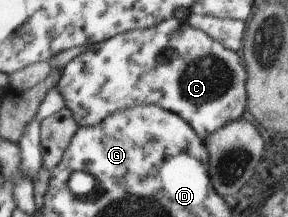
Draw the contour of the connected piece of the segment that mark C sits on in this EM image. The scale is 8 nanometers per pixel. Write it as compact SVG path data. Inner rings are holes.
M173 18L162 20L153 28L124 32L94 44L66 64L56 88L64 96L66 108L79 127L96 126L122 108L152 104L180 116L204 141L226 122L242 118L247 108L246 80L247 73L239 53L229 50L206 32L192 28L187 19Z

